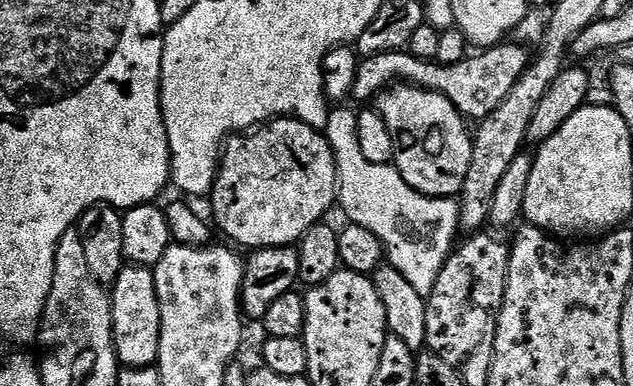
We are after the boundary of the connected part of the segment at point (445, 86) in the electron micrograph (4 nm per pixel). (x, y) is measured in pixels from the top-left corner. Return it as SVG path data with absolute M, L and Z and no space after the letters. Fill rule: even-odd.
M502 41L495 47L478 50L470 59L461 59L458 63L439 65L434 60L424 60L412 55L409 51L391 51L387 54L366 56L355 73L355 85L352 98L365 103L376 100L386 87L400 81L411 83L414 87L426 87L428 91L438 91L445 95L451 105L466 120L480 121L485 119L511 93L515 81L529 68L531 55L528 55L517 43Z

